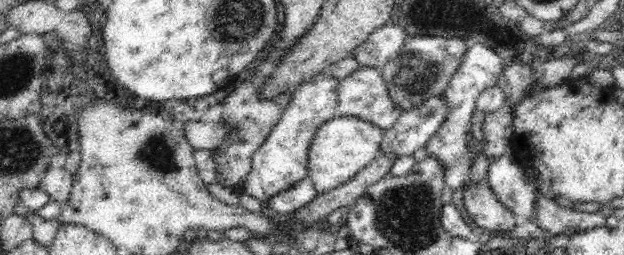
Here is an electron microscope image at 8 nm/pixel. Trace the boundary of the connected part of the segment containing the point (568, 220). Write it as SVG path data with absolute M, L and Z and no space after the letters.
M537 192L535 197L535 222L543 231L548 231L552 236L575 236L593 228L605 228L607 215L597 212L576 212L555 203L554 196L543 196Z

